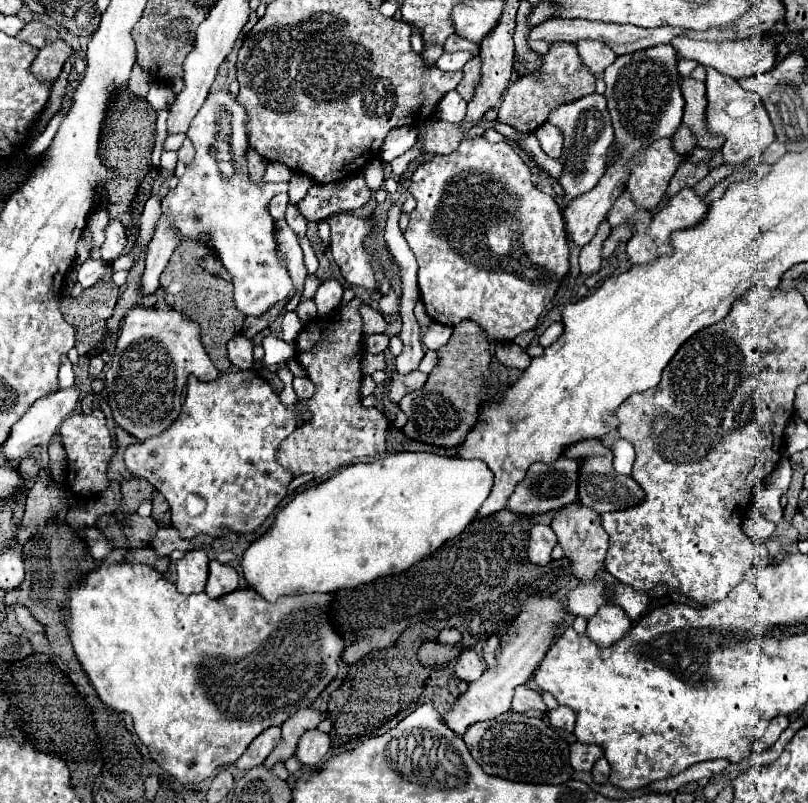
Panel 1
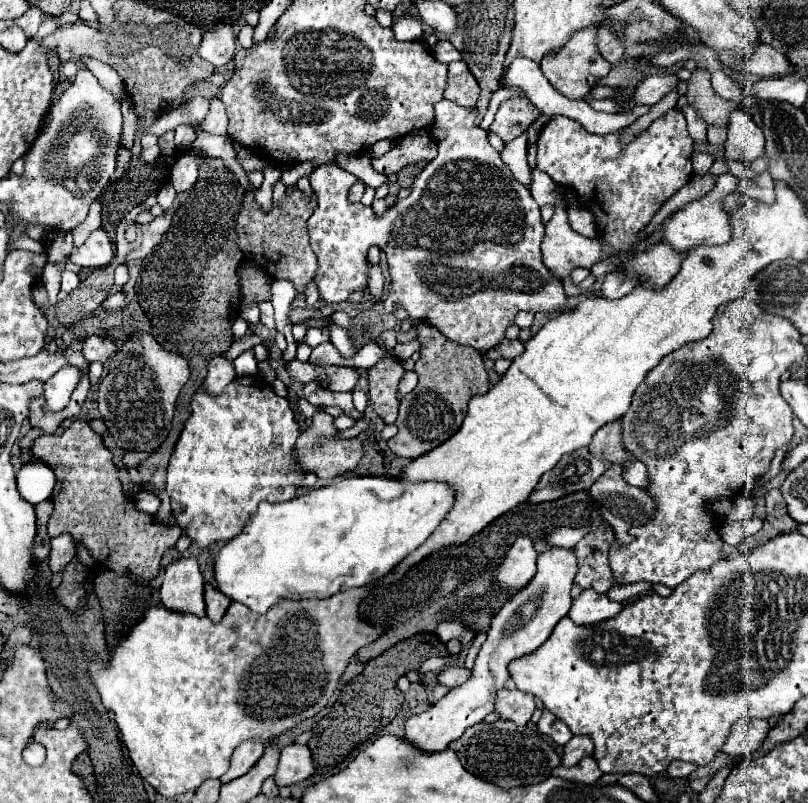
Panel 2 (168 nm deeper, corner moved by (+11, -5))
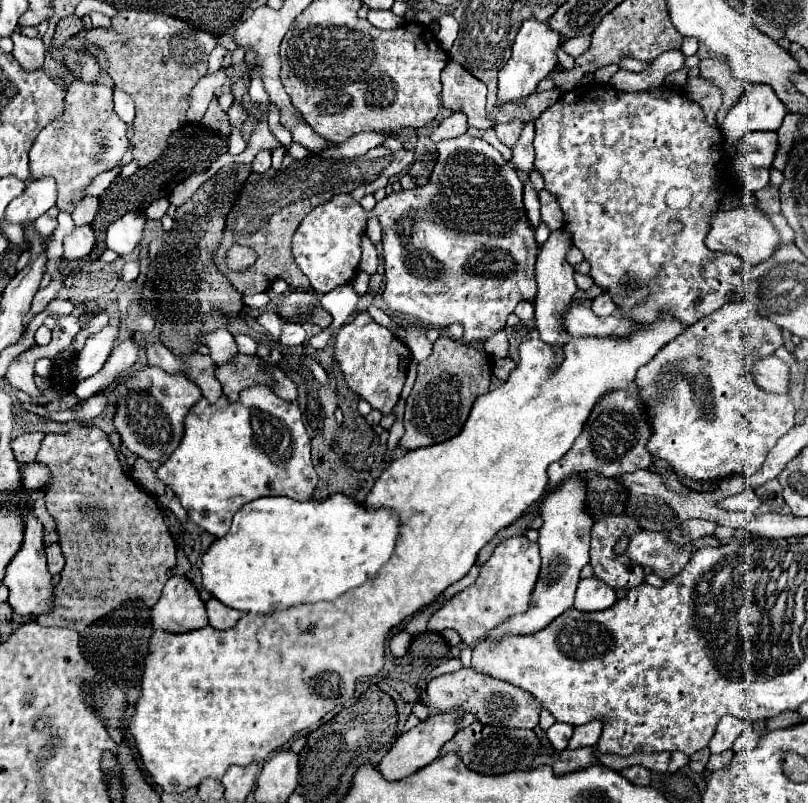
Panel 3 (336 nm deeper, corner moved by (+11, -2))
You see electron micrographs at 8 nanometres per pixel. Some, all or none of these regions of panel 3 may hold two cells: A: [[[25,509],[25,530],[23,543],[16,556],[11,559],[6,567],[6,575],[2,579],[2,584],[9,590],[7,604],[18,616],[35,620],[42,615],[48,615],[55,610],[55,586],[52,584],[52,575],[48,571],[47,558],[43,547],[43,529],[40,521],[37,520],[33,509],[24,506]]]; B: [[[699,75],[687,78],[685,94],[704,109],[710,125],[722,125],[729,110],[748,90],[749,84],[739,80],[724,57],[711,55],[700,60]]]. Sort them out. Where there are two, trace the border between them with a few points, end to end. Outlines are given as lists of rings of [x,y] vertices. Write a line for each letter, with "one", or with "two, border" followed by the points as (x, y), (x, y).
A: one
B: two, border (698, 75), (714, 83), (722, 95), (721, 103), (714, 114), (717, 124)

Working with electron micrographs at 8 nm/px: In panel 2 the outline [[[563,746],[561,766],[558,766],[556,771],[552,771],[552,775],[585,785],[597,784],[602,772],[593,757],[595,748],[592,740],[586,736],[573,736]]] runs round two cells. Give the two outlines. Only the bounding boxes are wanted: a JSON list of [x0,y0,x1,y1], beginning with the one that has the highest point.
[[561,736,595,767],[552,756,602,785]]

